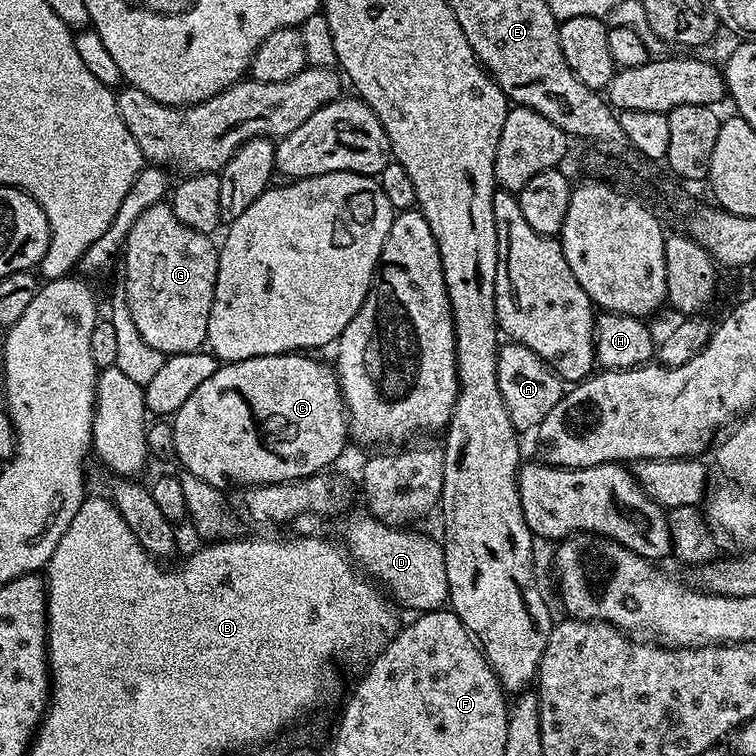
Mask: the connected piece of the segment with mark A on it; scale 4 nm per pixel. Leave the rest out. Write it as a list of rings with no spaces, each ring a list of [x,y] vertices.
[[[504,342],[496,349],[496,373],[498,374],[498,390],[502,394],[502,402],[506,402],[506,414],[510,414],[510,422],[517,433],[535,433],[536,429],[558,406],[560,397],[566,388],[556,371],[548,365],[538,354],[526,350],[526,346]]]

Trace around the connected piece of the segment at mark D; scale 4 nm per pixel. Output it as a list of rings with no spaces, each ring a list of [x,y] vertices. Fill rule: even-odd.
[[[365,516],[349,524],[344,544],[353,563],[387,589],[397,605],[418,614],[439,611],[448,599],[444,547],[437,539],[408,531]]]

